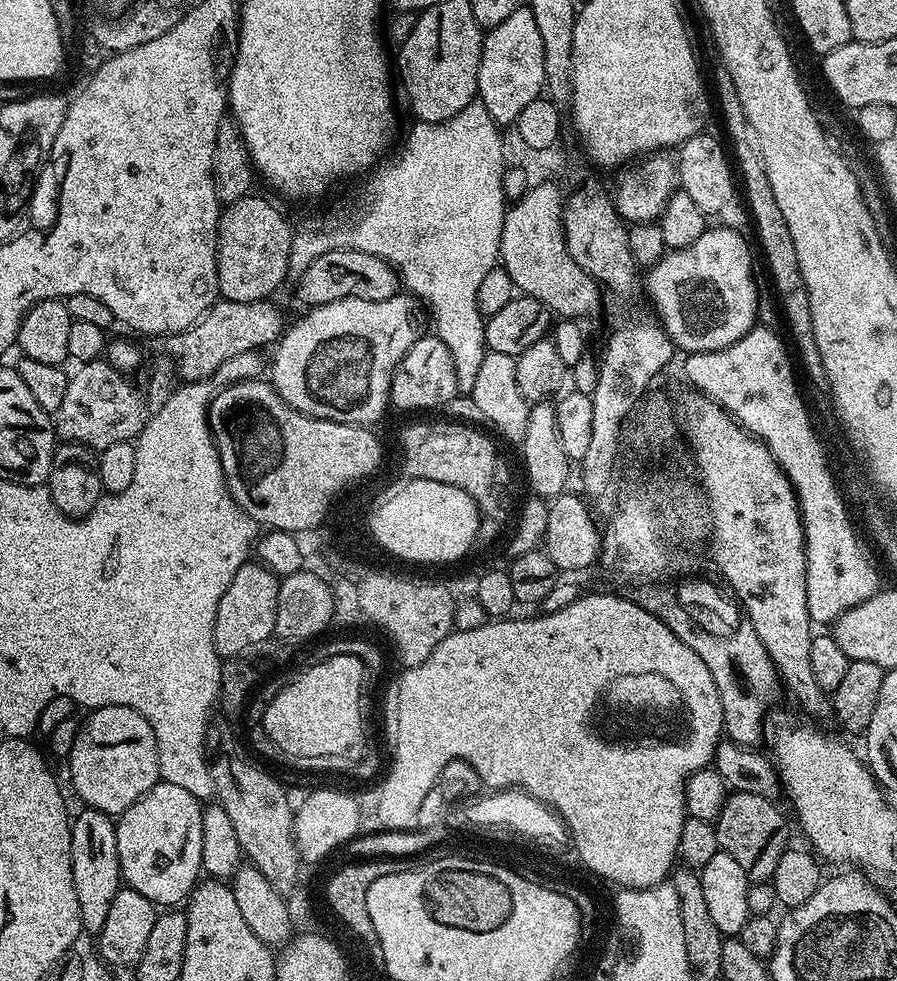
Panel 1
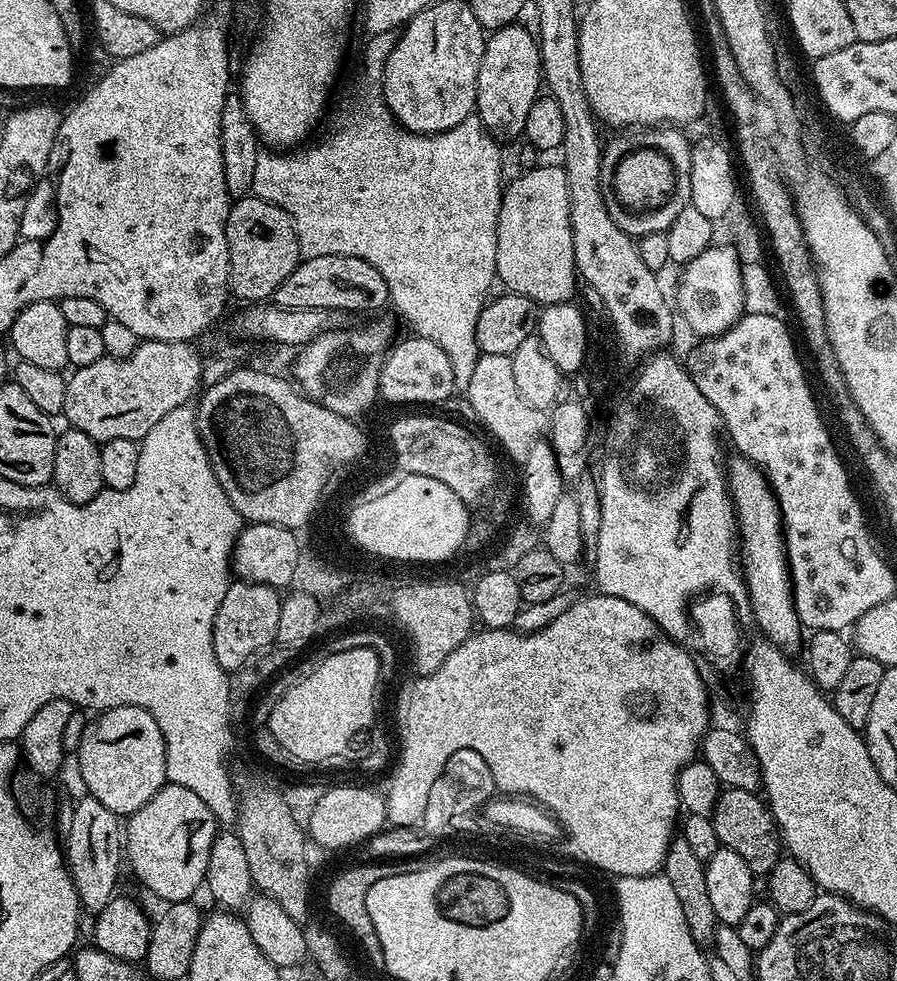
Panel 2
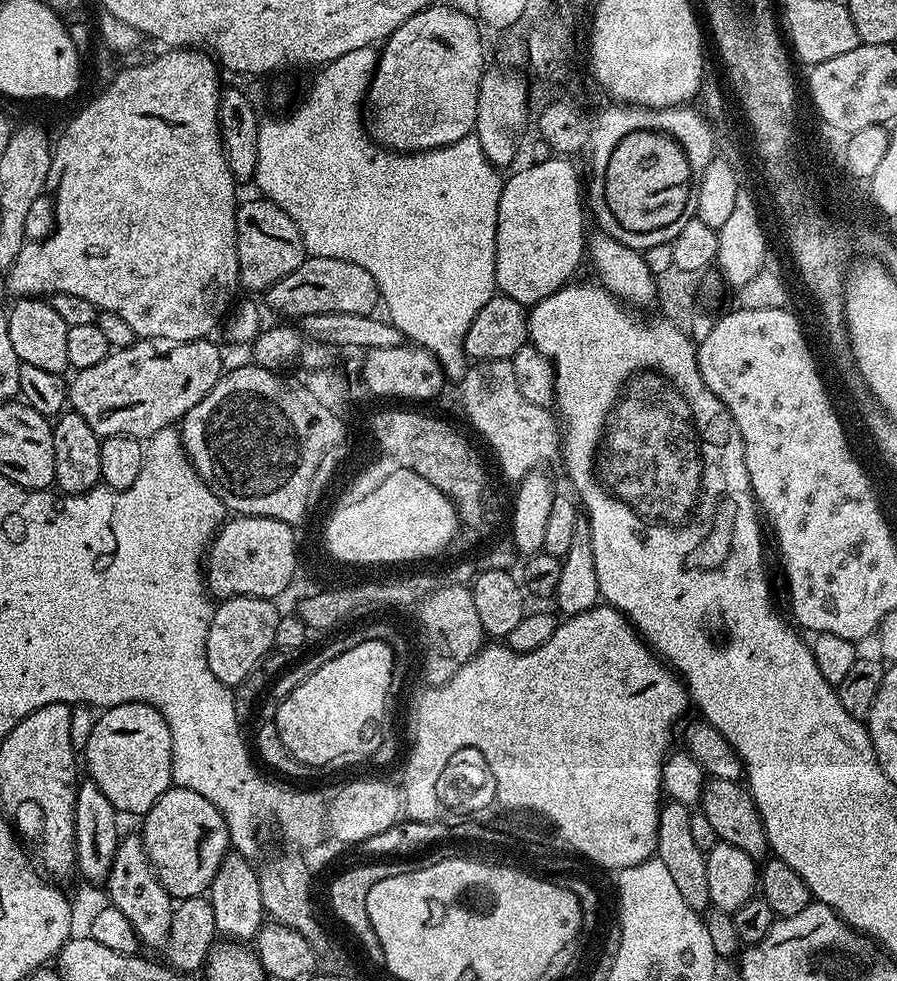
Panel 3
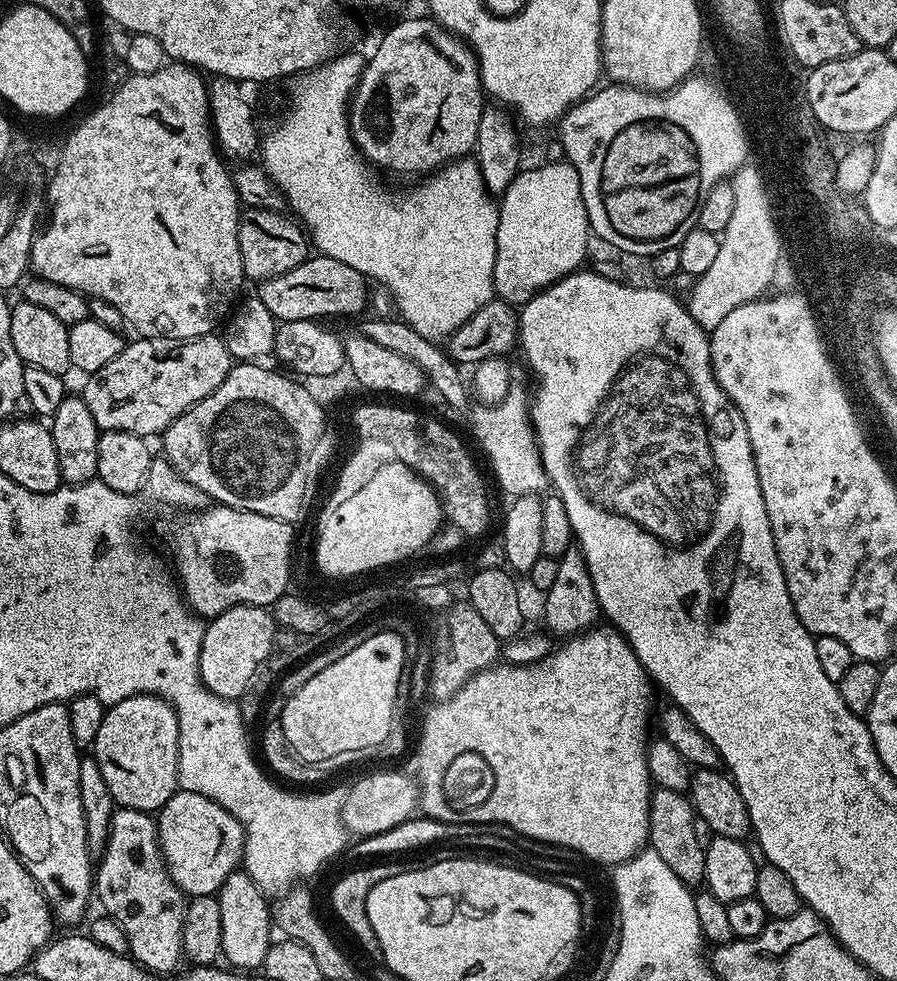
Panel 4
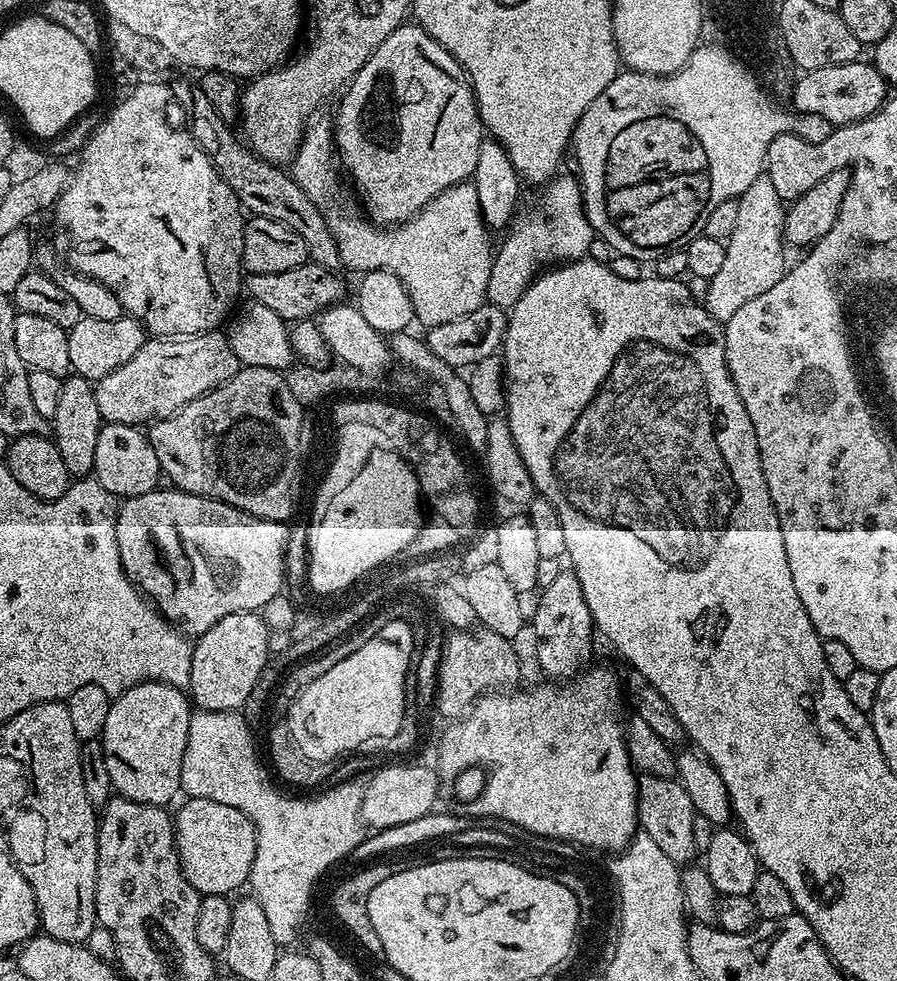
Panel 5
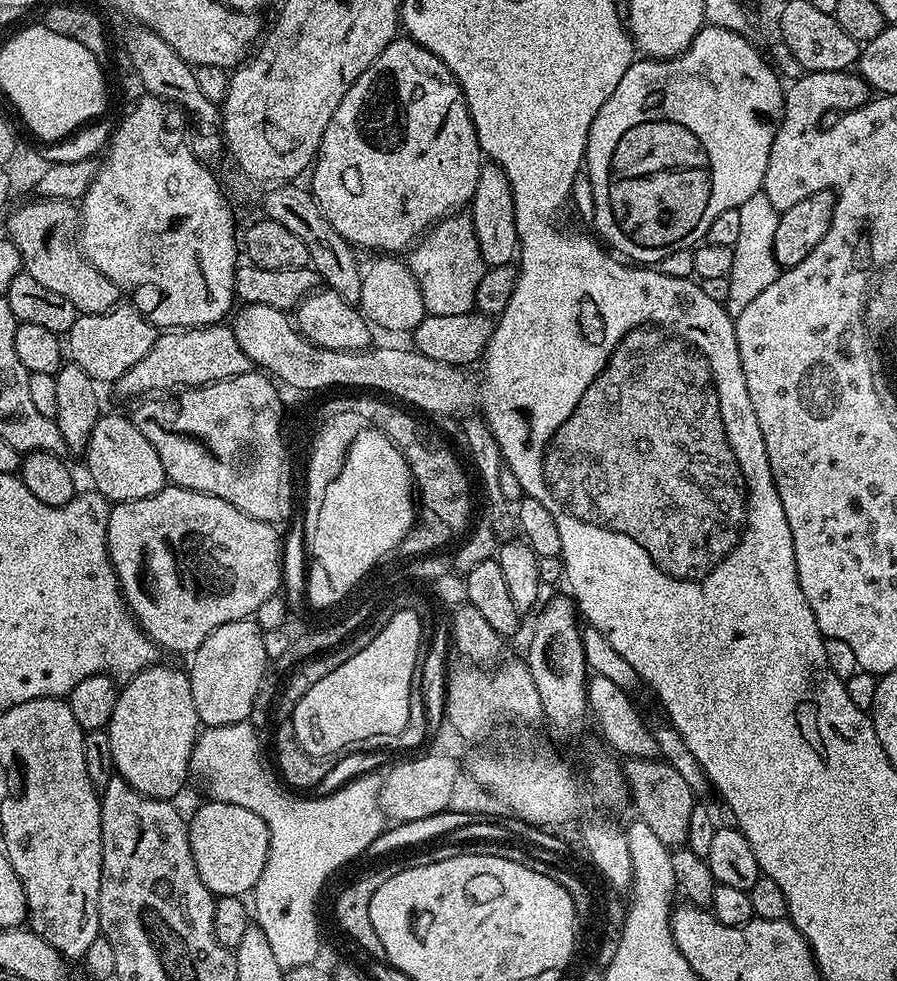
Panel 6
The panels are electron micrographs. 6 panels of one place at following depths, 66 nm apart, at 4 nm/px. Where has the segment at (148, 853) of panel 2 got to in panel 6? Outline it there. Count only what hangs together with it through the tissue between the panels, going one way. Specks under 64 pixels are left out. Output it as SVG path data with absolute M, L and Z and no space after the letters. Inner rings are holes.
M209 799L187 821L192 861L212 895L247 897L255 889L270 850L268 827L258 814L230 802Z

